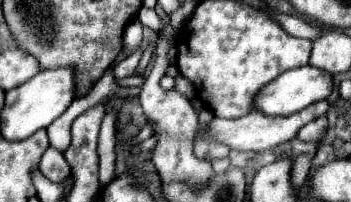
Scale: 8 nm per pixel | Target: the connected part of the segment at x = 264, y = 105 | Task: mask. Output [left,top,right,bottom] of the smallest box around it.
[255,66,333,116]

